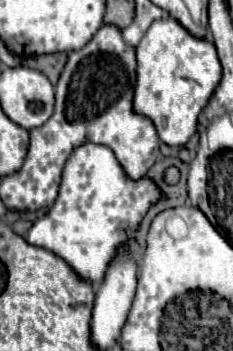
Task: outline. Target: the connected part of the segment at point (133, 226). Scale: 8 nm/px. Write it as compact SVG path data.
M87 140L67 158L59 196L49 212L33 224L27 242L57 254L79 278L99 286L117 250L131 244L133 232L139 230L149 208L163 198L165 194L153 178L131 180L111 148Z

